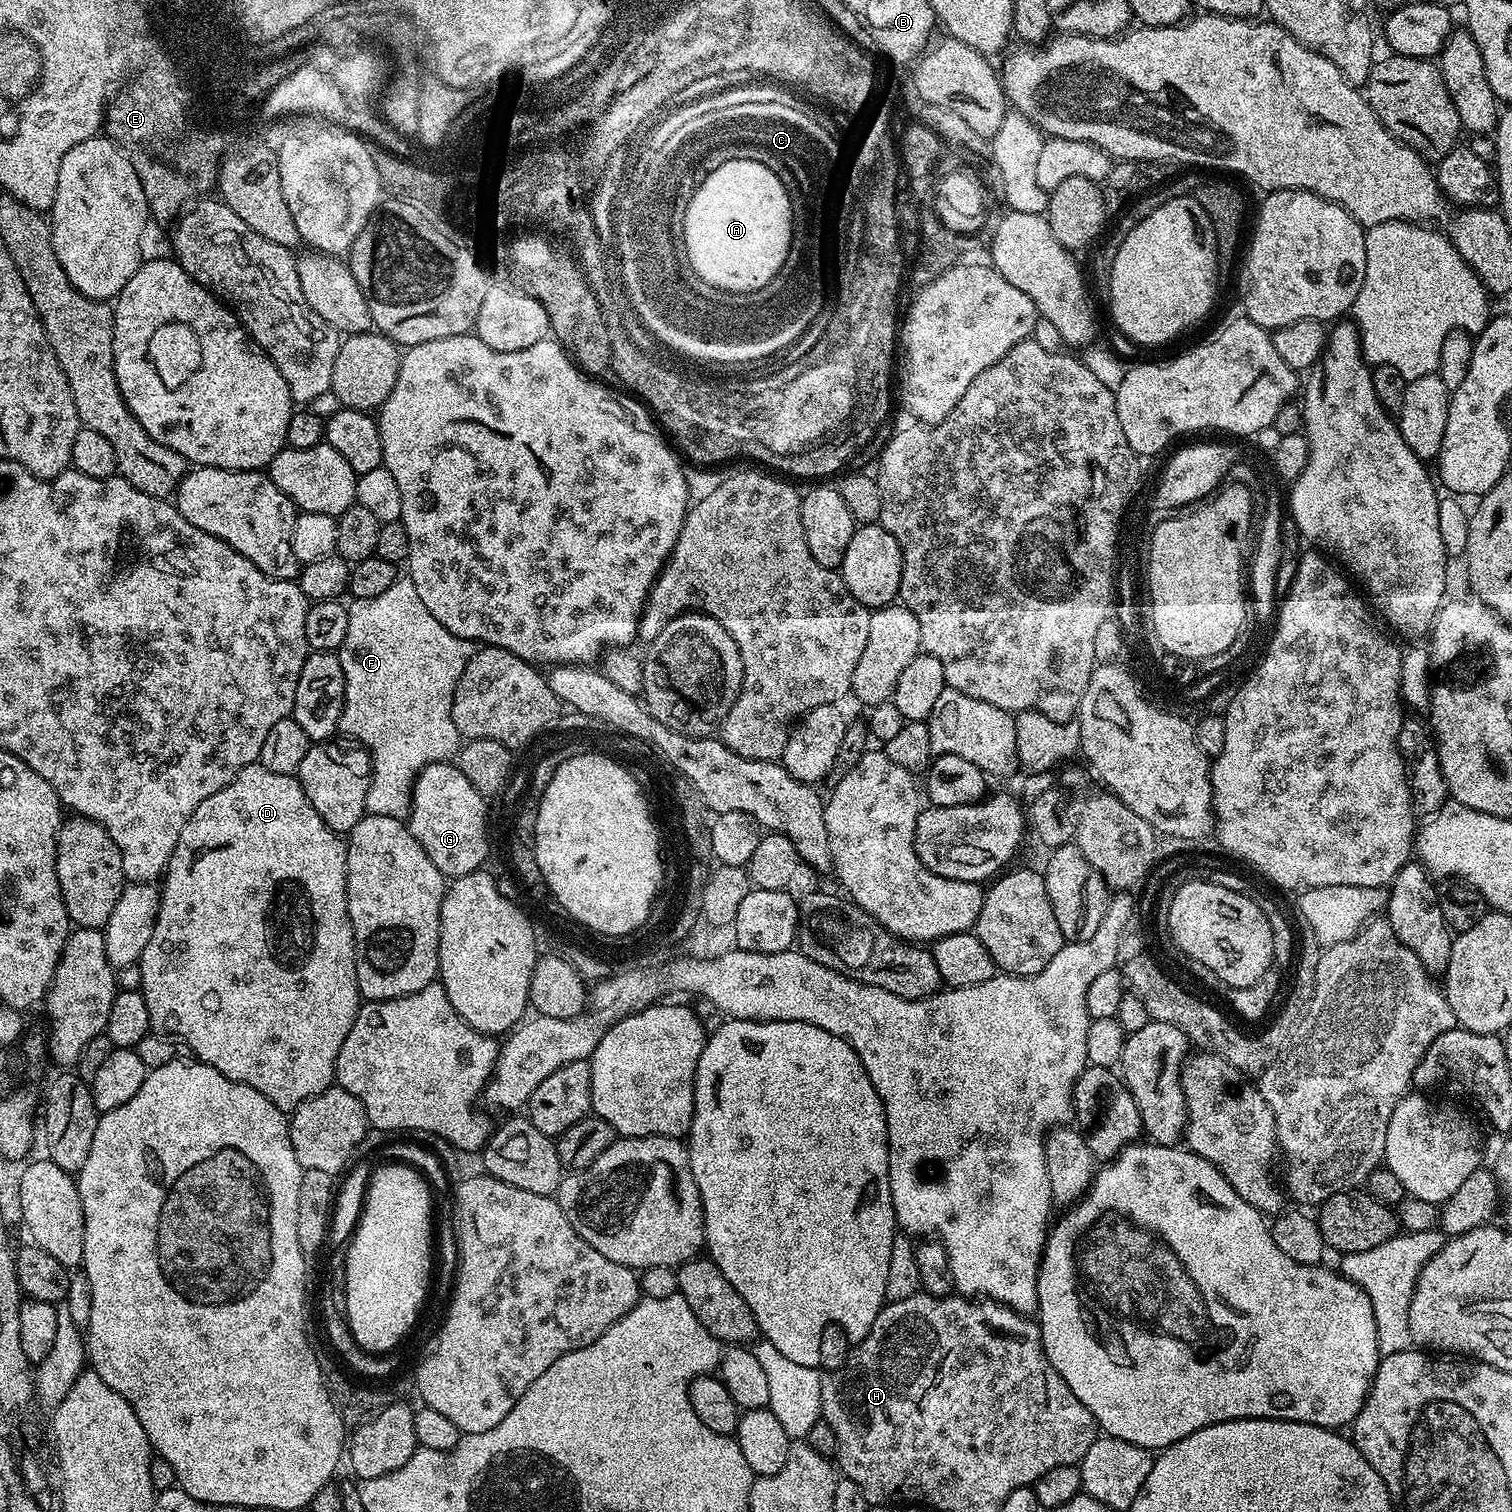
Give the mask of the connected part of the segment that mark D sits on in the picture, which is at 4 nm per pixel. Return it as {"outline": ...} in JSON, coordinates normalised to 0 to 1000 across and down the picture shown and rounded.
{"outline":[[[171,504],[166,505],[156,513],[155,517],[147,520],[147,522],[144,522],[144,525],[139,525],[139,528],[136,528],[136,530],[134,530],[134,533],[131,533],[131,536],[128,536],[128,538],[126,538],[123,546],[120,546],[120,552],[118,552],[118,560],[115,560],[115,565],[111,568],[111,573],[107,580],[106,601],[102,612],[102,618],[99,618],[99,623],[95,631],[93,632],[91,637],[94,642],[93,655],[95,657],[97,660],[97,668],[99,668],[99,676],[101,681],[121,688],[125,696],[132,703],[138,704],[140,706],[144,708],[149,713],[152,713],[155,716],[160,716],[163,718],[171,721],[171,724],[179,726],[179,729],[181,729],[181,731],[184,731],[184,734],[187,734],[189,737],[192,737],[200,729],[202,729],[220,719],[222,713],[224,694],[226,694],[226,689],[229,689],[229,684],[231,684],[231,679],[234,679],[234,673],[239,663],[237,647],[235,646],[234,615],[230,604],[230,560],[228,554],[224,550],[218,549],[218,546],[216,546],[216,544],[213,544],[213,538],[210,538],[210,536],[208,536],[208,533],[205,533],[205,528],[202,528],[202,522],[200,522],[198,517],[195,513],[181,512],[181,509],[176,509],[176,507],[173,507]]]}

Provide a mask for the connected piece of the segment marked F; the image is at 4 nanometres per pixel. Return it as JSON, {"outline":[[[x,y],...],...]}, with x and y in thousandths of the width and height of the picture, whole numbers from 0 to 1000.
{"outline":[[[263,382],[261,388],[258,388],[253,393],[250,393],[250,396],[233,396],[232,399],[229,400],[230,419],[224,429],[228,446],[228,466],[226,467],[224,483],[228,484],[230,486],[228,487],[232,488],[243,495],[244,500],[246,501],[246,517],[245,522],[242,522],[243,537],[253,538],[255,541],[267,542],[270,536],[272,535],[272,521],[275,519],[275,514],[285,505],[298,503],[306,494],[306,487],[303,485],[299,474],[299,462],[300,456],[303,454],[303,448],[306,448],[306,443],[308,443],[308,438],[311,438],[311,435],[313,435],[316,427],[314,423],[303,422],[300,419],[298,419],[298,417],[295,417],[295,414],[292,414],[292,411],[290,411],[290,409],[287,409],[287,406],[284,406],[284,403],[282,403],[279,396],[276,396],[276,390],[274,390],[274,385],[269,382]]]}

